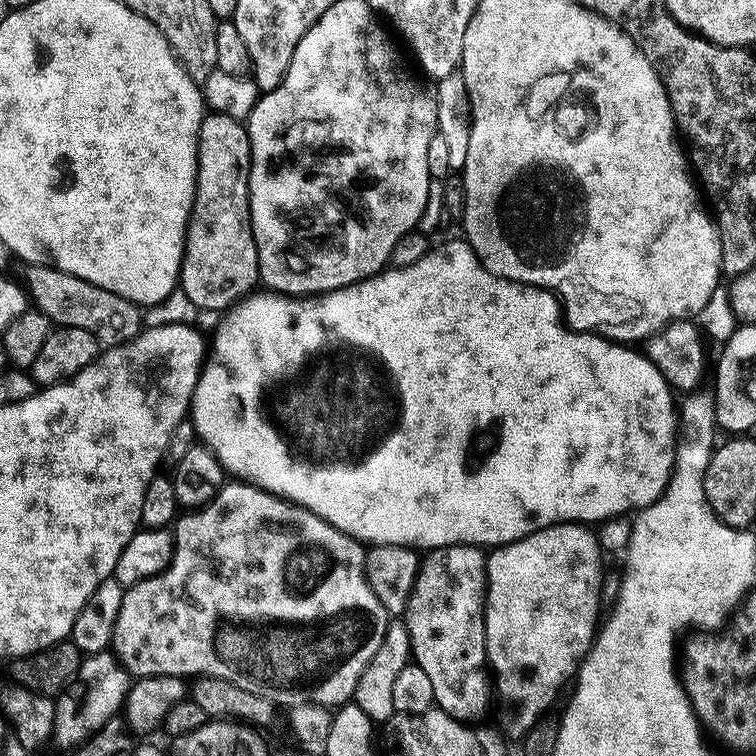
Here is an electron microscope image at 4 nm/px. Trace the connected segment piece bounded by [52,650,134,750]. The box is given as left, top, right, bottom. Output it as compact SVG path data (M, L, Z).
M115 651L85 655L71 684L55 697L56 713L52 740L60 743L65 750L71 750L82 741L89 740L103 724L113 720L123 709L124 700L128 697L128 690L133 683L133 677L117 659Z

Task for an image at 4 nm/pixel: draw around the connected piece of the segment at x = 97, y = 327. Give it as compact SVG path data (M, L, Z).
M31 265L26 274L29 297L35 307L44 313L55 325L84 329L95 337L103 347L116 347L132 340L143 329L139 305L128 299L102 290L85 279L58 271L51 265Z

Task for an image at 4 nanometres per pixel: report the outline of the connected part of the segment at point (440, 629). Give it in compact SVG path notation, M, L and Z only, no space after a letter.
M455 544L445 548L431 549L421 561L415 590L408 599L408 605L402 617L404 625L408 627L412 643L411 659L418 666L422 666L422 670L426 670L426 675L430 677L430 682L434 686L435 707L450 714L455 720L465 722L472 722L475 716L482 715L488 708L488 696L490 700L490 680L484 669L486 657L482 617L485 587L486 556L479 547Z

